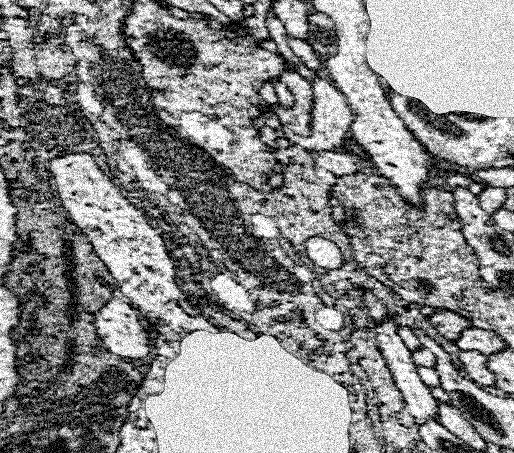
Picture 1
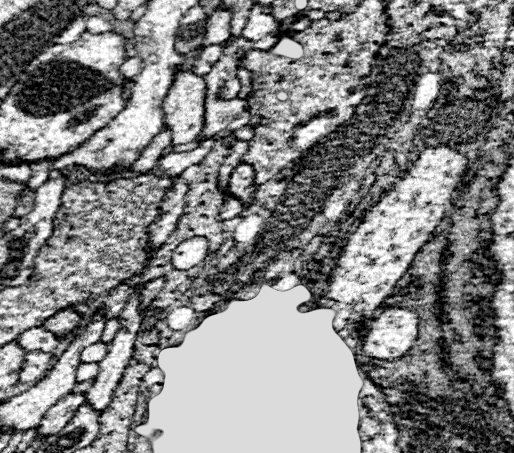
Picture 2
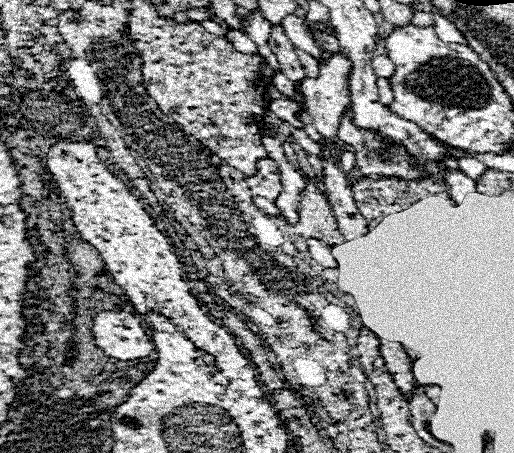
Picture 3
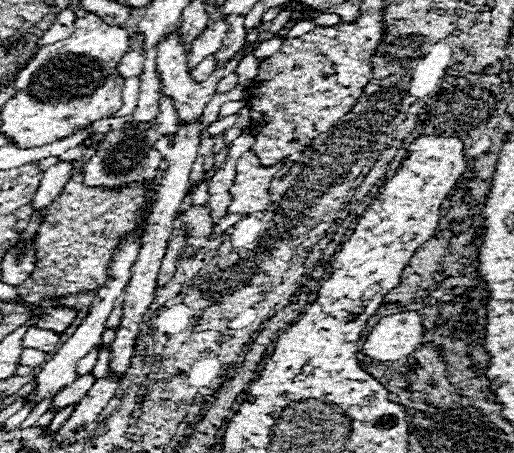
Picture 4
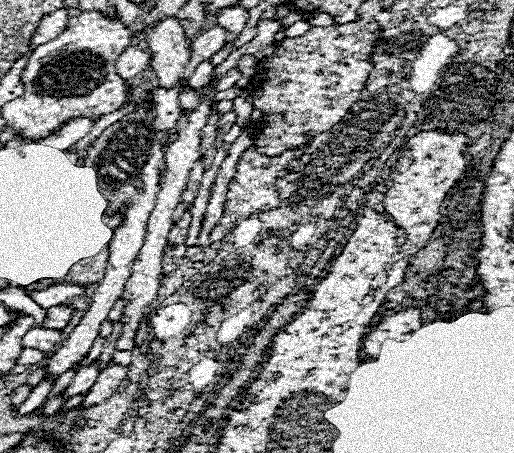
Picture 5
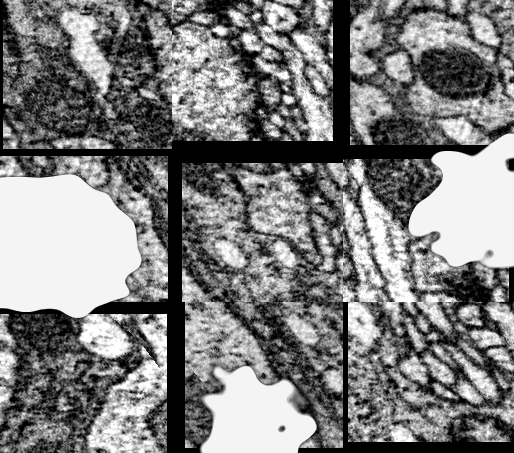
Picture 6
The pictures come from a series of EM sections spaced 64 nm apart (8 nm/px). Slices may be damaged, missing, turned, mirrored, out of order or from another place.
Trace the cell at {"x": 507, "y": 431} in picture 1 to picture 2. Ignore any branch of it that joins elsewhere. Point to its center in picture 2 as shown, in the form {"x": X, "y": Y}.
{"x": 20, "y": 413}

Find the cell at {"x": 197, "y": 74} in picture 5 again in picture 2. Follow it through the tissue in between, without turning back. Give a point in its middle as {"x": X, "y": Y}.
{"x": 204, "y": 63}

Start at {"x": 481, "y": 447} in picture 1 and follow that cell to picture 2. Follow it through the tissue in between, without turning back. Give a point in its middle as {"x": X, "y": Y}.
{"x": 56, "y": 420}

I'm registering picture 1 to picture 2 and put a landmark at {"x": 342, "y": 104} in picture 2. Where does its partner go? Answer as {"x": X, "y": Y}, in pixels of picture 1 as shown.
{"x": 171, "y": 104}

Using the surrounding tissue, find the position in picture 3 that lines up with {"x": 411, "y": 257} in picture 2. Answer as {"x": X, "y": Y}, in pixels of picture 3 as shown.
{"x": 102, "y": 257}

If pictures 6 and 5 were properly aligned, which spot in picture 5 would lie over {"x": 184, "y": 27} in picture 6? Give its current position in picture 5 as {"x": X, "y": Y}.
{"x": 328, "y": 28}

